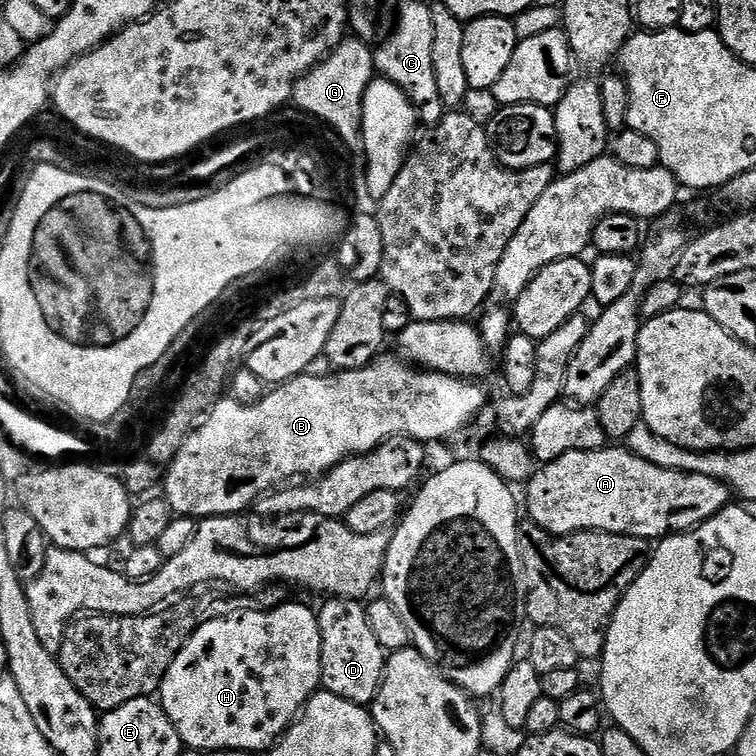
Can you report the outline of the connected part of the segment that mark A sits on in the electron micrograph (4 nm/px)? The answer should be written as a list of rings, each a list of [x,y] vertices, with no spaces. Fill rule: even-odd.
[[[624,446],[562,454],[562,458],[537,467],[526,488],[527,519],[552,536],[609,532],[659,542],[665,536],[692,531],[730,504],[730,489],[718,478],[654,466]]]

